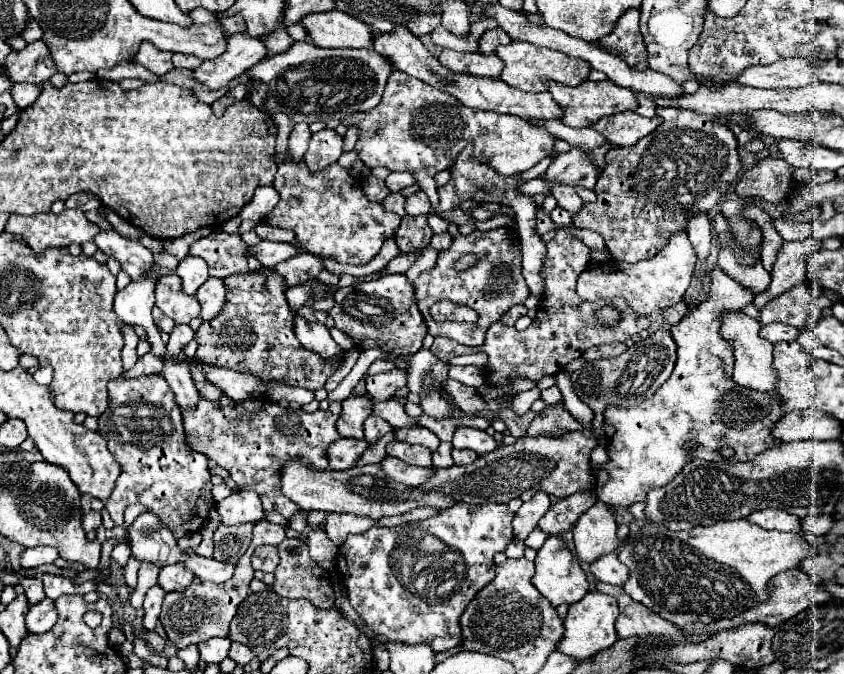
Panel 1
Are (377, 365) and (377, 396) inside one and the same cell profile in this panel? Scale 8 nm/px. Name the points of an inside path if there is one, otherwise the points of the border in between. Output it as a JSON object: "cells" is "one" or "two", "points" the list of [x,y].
{"cells":"two","points":[[368,376],[384,374],[384,372],[389,372],[390,370],[393,370],[396,367]]}

